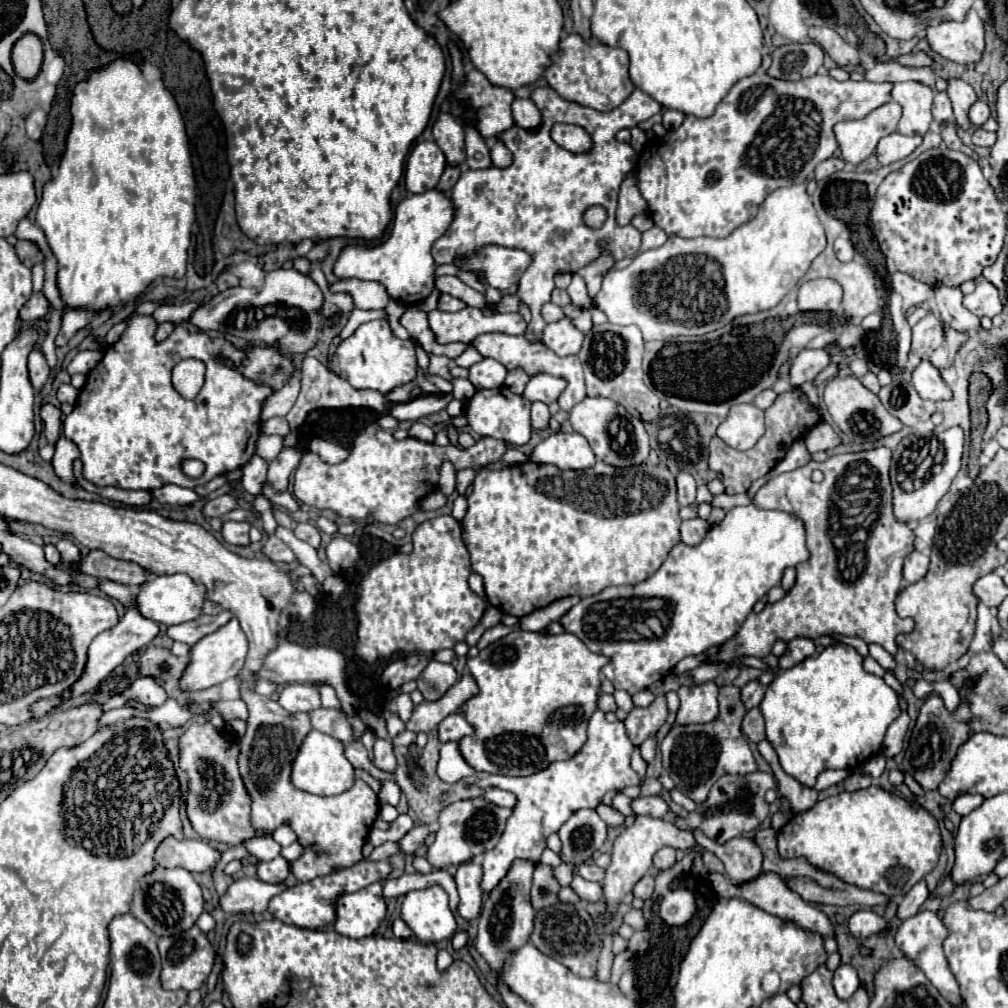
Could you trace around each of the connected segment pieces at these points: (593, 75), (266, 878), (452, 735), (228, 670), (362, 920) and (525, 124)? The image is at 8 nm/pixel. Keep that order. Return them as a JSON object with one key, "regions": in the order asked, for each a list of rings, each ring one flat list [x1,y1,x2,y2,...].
{"regions":[[[566,35,560,41,558,53,552,57,552,65,544,77,548,85,566,101,592,107,596,111,616,109,634,89,628,77,628,55,618,47,606,47,600,43,584,43,580,35]],[[276,857,274,861,262,861,256,867,256,875,264,883,282,883,290,873,290,863,284,857]],[[452,713,438,725,438,737,442,743,458,741,462,739,462,735,470,735,470,731,474,729,470,727,470,723,466,723,466,717,462,713]],[[230,619,224,627,202,637,198,643,194,643,190,647,190,663,186,665,184,675,180,679,180,689,182,691,202,691,202,689,222,683,224,679,236,677,240,673,240,669,244,667,246,653,248,653,246,635,240,629,238,619]],[[372,883,354,893,342,893,336,901,334,931,350,937,362,939,374,935,386,915,386,903,382,897,382,883]],[[516,99,512,103,512,111,514,111,514,123,522,129,532,131,532,129,538,129,542,123,542,115,530,99]]]}

